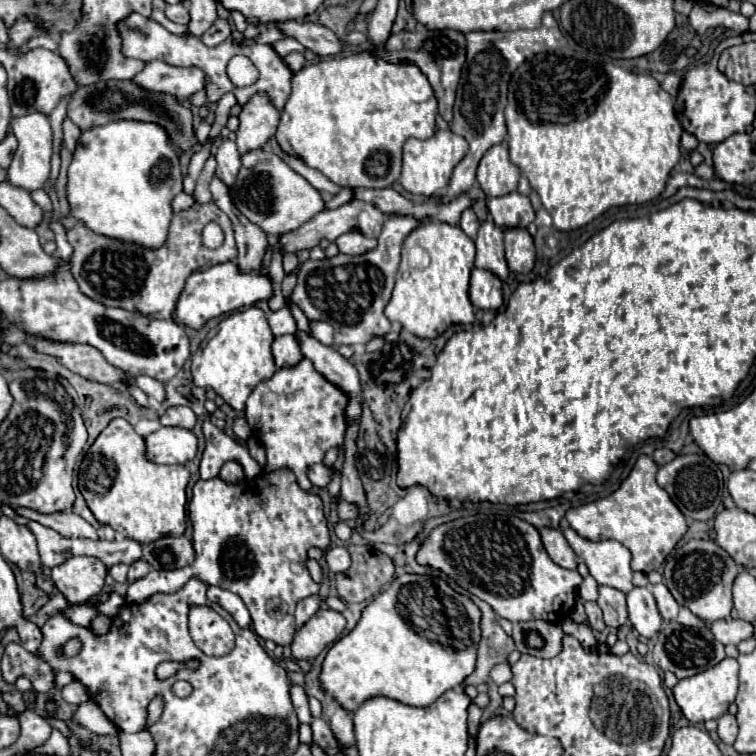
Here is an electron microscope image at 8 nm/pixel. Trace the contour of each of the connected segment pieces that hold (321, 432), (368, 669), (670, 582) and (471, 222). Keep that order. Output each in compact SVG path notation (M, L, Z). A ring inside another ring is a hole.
M301 359L293 367L281 367L273 373L271 379L261 381L247 399L245 419L253 431L253 435L263 443L267 451L265 473L273 473L279 469L293 471L301 489L309 491L313 485L307 479L307 467L313 463L321 463L323 455L331 447L343 447L347 427L351 421L345 415L349 405L349 395L325 379L319 371L315 371L309 359ZM267 393L275 393L277 401L267 405L263 397Z
M399 575L391 587L379 593L365 609L351 633L341 637L323 661L321 685L347 711L355 711L365 699L383 695L405 705L427 707L445 691L461 685L477 663L477 645L481 639L481 611L465 595L459 595L449 583L433 575Z
M691 539L683 547L675 549L665 563L665 585L675 601L687 607L703 621L717 621L729 617L733 609L733 581L739 575L739 565L715 543Z
M473 209L463 211L459 227L461 227L461 229L463 229L463 231L465 231L465 233L467 233L471 239L475 239L475 237L477 237L477 231L479 231L479 221L477 221L477 217L475 217Z

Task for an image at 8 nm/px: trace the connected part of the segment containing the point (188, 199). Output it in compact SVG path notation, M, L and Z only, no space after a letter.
M181 192L173 199L172 207L175 212L182 211L189 209L194 203L195 200L192 195Z

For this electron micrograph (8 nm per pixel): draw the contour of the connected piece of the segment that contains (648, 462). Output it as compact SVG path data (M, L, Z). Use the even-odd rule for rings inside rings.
M639 455L629 477L613 495L581 505L577 509L569 509L565 517L571 527L587 539L615 539L623 543L633 555L633 571L657 571L665 557L675 549L677 541L687 533L687 521L679 507L675 507L671 501L669 493L657 485L655 475L657 463L647 455Z

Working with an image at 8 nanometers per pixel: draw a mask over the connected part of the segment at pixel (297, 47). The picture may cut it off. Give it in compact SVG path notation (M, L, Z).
M281 39L281 41L277 41L277 43L273 43L273 49L275 49L275 53L279 55L279 57L287 57L289 53L293 53L293 51L299 51L299 53L305 53L305 47L299 43L299 41L295 41L295 39Z

